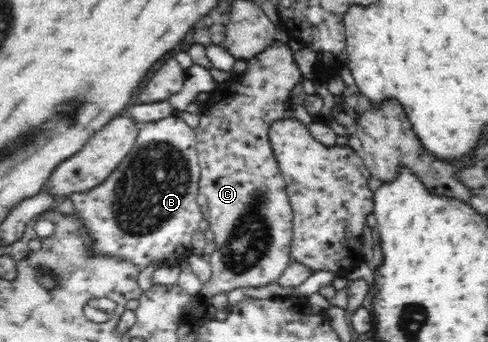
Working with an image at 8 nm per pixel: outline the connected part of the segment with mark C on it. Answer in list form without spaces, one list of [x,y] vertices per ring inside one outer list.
[[[275,41],[270,47],[267,47],[264,51],[257,53],[254,57],[247,60],[247,70],[243,73],[242,79],[239,81],[225,81],[218,84],[213,89],[214,95],[210,95],[210,103],[206,103],[206,107],[200,111],[200,120],[196,128],[197,132],[197,154],[199,166],[201,169],[200,179],[198,182],[198,195],[197,202],[201,212],[203,213],[203,219],[208,222],[208,228],[214,235],[214,245],[216,249],[210,255],[210,266],[212,266],[212,275],[208,282],[202,283],[202,290],[196,295],[197,301],[186,309],[186,312],[196,315],[196,311],[201,308],[204,309],[210,305],[211,299],[221,293],[230,293],[234,289],[242,289],[242,287],[265,287],[278,281],[278,277],[282,276],[282,273],[286,270],[286,267],[290,265],[291,245],[293,243],[293,209],[289,202],[289,196],[285,188],[285,181],[282,172],[277,164],[277,159],[273,154],[271,143],[269,142],[268,130],[270,124],[273,121],[282,119],[285,117],[285,112],[290,107],[290,92],[300,81],[303,76],[301,75],[298,64],[294,61],[292,56],[293,51],[290,49],[289,44],[283,44],[280,41]]]

